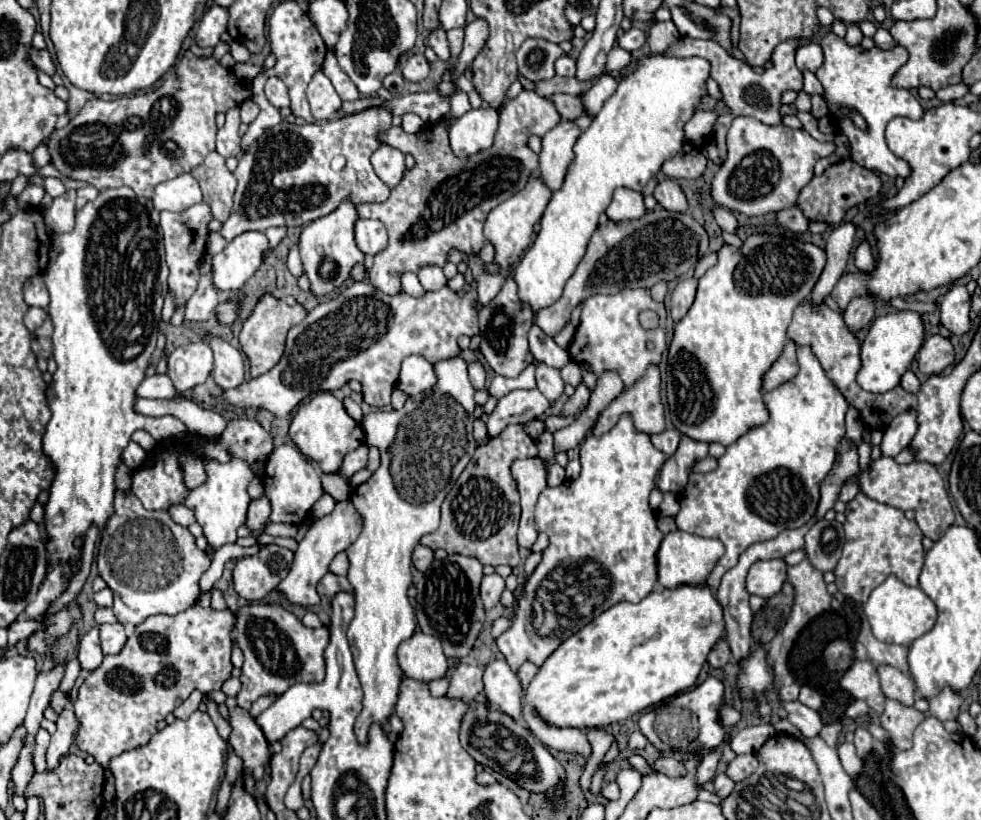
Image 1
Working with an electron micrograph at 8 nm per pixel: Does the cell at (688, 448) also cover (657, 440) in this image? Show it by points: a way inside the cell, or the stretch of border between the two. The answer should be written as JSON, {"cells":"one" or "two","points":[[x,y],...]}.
{"cells":"two","points":[[666,458],[669,458],[671,457],[671,455],[675,454],[675,451],[678,449],[678,444],[682,434]]}

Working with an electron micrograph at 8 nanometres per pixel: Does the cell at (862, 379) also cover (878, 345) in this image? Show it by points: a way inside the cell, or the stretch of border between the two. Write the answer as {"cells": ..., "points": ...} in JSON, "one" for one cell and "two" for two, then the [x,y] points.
{"cells":"one","points":[[878,363]]}

